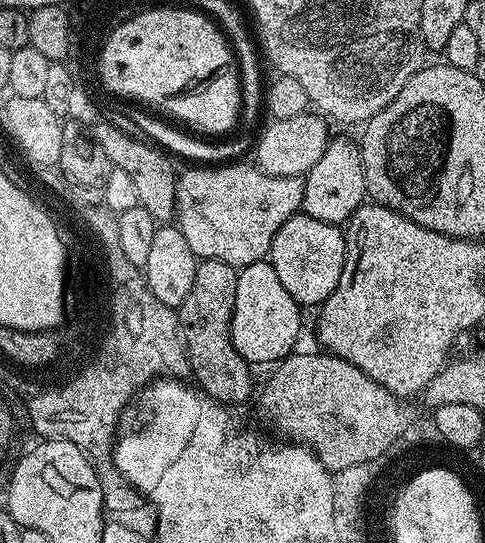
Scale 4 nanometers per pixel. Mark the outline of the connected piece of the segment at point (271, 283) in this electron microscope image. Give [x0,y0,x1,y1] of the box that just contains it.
[230,259,303,366]

